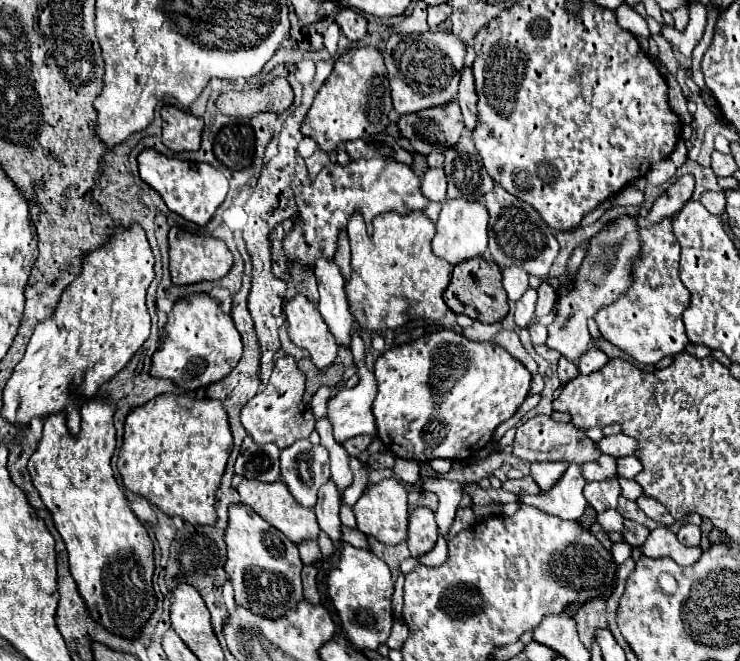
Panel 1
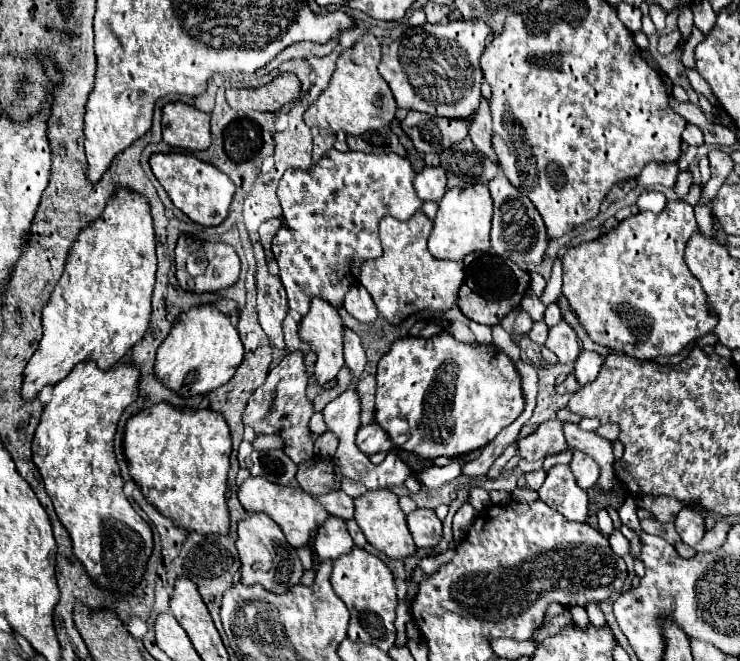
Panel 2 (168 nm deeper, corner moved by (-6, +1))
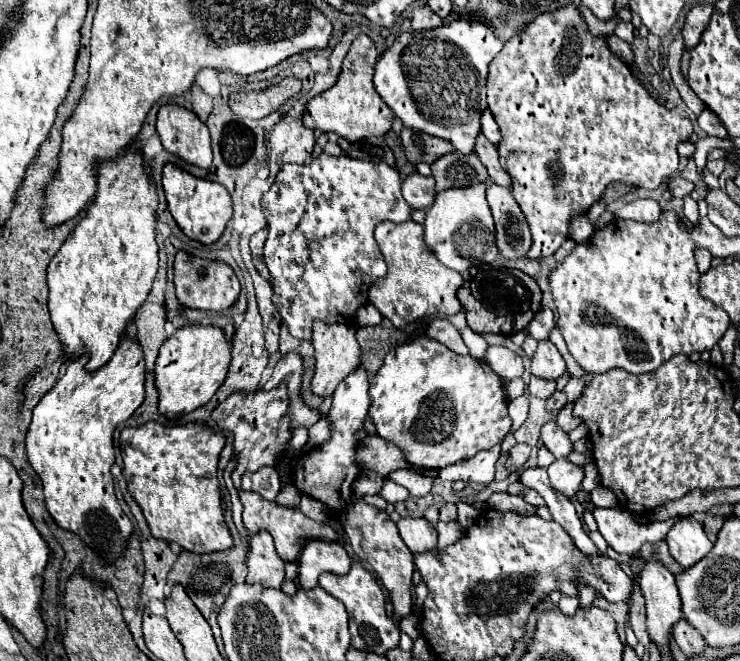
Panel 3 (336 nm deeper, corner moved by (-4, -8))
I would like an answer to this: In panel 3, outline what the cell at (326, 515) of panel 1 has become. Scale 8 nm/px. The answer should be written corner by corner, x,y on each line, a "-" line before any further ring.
316,539
314,543
306,543
304,551
298,559
298,583
302,589
314,589
318,585
318,577
324,571
332,571
336,575
344,575
350,571
350,557
340,543
328,543

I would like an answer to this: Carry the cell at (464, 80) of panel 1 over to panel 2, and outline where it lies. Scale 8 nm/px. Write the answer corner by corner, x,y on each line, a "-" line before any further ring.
482,98
482,104
478,108
478,114
474,116
474,122
470,122
470,138
478,150
482,150
490,160
496,160
494,148
492,148
492,118
490,118
490,106

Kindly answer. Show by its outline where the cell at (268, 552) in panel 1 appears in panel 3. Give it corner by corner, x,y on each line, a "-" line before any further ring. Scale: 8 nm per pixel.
268,531
254,533
250,539
246,583
262,583
264,587
280,589
286,579
284,575
284,561
276,553
272,535

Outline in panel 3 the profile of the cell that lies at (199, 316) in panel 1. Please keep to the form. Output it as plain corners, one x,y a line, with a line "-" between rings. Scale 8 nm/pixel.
186,325
166,339
154,367
156,389
160,393
160,413
172,419
174,415
190,413
196,407
206,405
228,375
232,359
230,349
230,341
226,341
222,329
212,325

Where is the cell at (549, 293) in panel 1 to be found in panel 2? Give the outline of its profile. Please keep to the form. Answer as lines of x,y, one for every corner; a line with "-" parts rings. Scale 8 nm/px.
556,302
548,304
548,310
546,310
546,316
544,316
544,322
546,322
548,326
554,326
554,324
558,324
560,320
562,320
562,314
560,314
558,304
556,304

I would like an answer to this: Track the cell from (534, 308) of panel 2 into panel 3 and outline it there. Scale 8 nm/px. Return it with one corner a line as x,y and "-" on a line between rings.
542,305
542,309
534,315
532,323
528,325
528,335
532,335
538,341
548,339
548,333
552,327
554,327
554,313
546,305

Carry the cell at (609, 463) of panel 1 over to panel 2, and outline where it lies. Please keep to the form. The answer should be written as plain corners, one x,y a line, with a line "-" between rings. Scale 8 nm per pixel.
574,450
572,460
570,460
568,466
570,466
570,470
572,470
572,474
574,474
580,488
586,490
586,488
596,484
596,480
598,480
598,464
590,456

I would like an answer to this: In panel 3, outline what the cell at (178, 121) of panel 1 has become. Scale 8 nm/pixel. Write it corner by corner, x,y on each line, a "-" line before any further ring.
162,105
156,131
166,151
204,169
212,165
208,127
192,111
178,105

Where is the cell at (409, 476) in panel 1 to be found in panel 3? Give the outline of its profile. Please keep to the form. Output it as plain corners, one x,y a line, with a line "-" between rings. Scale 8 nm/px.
385,480
380,495
382,495
387,502
395,504
399,501
406,500
409,492
393,481

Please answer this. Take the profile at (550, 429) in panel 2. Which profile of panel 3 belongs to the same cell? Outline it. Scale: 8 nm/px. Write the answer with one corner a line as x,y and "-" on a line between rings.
518,443
516,447
510,449
510,457
508,457
508,461
506,461
506,467
508,467
510,471
520,471
528,459
530,459
530,445

